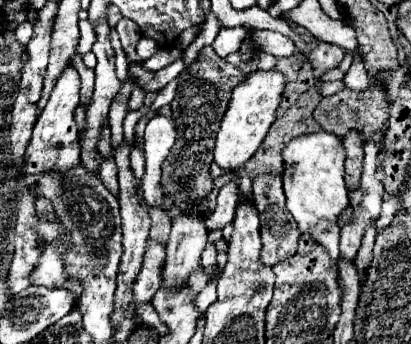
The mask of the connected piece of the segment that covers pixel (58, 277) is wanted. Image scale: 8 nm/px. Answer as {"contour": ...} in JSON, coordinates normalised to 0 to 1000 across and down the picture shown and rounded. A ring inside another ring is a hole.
{"contour":[[[127,715],[107,721],[97,762],[78,791],[78,826],[112,831],[112,837],[161,837],[161,843],[170,843],[180,855],[180,866],[190,866],[195,849],[200,849],[190,820],[156,802],[151,756],[146,756],[141,733]]]}

